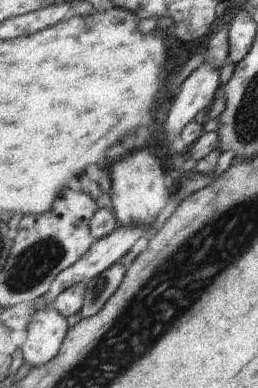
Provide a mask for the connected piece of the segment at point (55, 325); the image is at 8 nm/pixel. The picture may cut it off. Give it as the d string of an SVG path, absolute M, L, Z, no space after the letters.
M52 305L37 309L29 323L26 341L21 347L23 360L32 368L51 362L59 354L69 328L67 317L53 309Z

